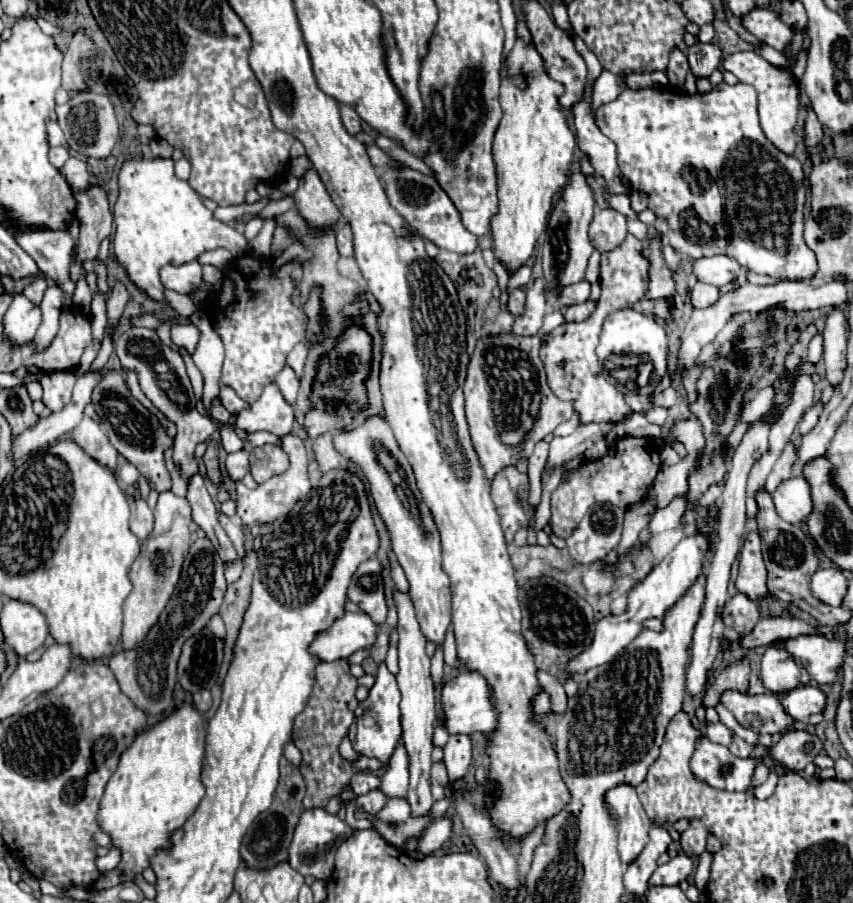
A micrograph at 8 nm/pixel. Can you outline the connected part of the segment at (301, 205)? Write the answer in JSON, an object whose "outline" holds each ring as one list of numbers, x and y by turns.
{"outline":[[312,167,306,169,304,177,300,179,294,201,300,215,314,227,332,227,340,219,340,211,336,209,322,179]]}

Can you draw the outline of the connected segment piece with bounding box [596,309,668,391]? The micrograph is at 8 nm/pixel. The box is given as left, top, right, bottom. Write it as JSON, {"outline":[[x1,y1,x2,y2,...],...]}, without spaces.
{"outline":[[632,309,614,311,604,321,604,329,600,335,600,343,596,347,596,355,600,361,604,361,612,353,614,355,648,355,648,359,654,366,652,391,661,381,662,375,668,371,668,343,666,343,664,329,656,321,646,319,642,313,632,311]]}

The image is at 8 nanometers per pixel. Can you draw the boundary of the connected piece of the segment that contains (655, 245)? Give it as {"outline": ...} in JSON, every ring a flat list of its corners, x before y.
{"outline":[[650,235,646,239,646,247,644,247,644,253,642,253,650,267,648,267,648,275,646,275,646,283,648,283,648,289,646,289,646,299,652,299,652,301,664,301,670,309,674,307,674,271,666,265,666,259,664,259,664,253,662,253,662,241,654,235]]}

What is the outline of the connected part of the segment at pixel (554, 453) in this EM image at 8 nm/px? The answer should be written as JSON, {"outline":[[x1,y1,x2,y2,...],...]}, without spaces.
{"outline":[[606,421,606,423,584,423,580,425,572,435,566,437,554,437,550,443,550,453,546,461,546,469,562,467,564,463,572,461,574,457,582,455,586,449,590,449,596,441,604,439,614,425,622,421]]}

